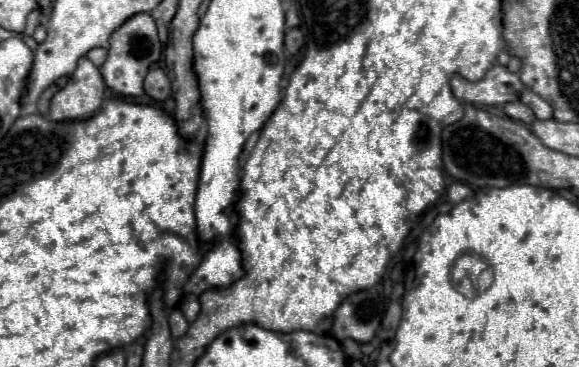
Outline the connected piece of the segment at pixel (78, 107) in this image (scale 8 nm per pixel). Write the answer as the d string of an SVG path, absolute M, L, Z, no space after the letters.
M80 58L68 84L54 94L48 118L54 122L88 120L100 110L102 94L104 80L100 70L88 58Z

